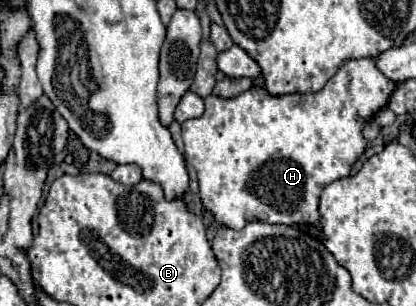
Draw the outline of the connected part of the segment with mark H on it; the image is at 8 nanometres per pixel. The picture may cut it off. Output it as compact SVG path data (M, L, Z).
M372 57L350 59L318 93L294 93L294 95L270 95L264 87L254 85L250 91L240 93L234 99L222 99L210 95L204 99L206 111L198 119L182 123L182 139L186 163L198 173L202 203L218 223L230 229L242 229L250 221L268 221L284 225L316 223L318 197L322 189L346 177L364 153L362 125L376 115L388 103L390 93L396 89L394 81L388 81L374 65Z

